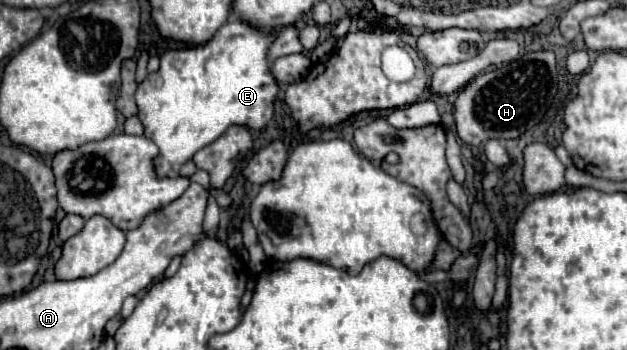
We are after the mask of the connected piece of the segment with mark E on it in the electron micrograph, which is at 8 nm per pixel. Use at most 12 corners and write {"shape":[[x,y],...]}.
{"shape":[[233,17],[135,93],[157,173],[231,125],[263,129],[277,33]]}

